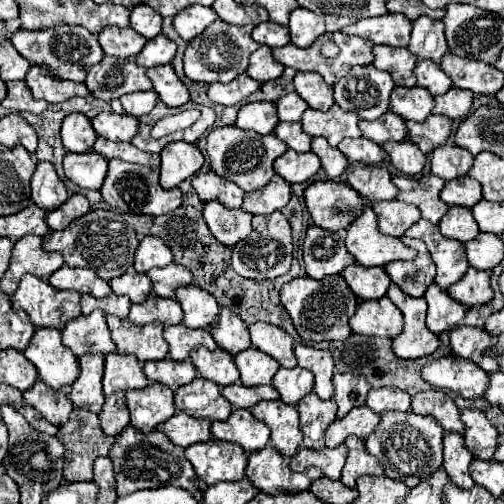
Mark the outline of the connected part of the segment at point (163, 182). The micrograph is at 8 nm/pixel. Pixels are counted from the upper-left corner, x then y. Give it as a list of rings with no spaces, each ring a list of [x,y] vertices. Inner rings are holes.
[[[170,142],[160,156],[160,186],[164,190],[176,188],[182,180],[194,176],[204,164],[204,156],[198,146],[188,142]]]

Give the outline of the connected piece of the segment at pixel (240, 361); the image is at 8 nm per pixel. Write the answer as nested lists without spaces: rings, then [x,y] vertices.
[[[250,346],[244,352],[238,352],[234,356],[234,362],[240,370],[240,380],[244,386],[260,386],[270,384],[274,374],[278,372],[278,362],[272,356],[266,356],[264,352],[258,352],[258,348]]]

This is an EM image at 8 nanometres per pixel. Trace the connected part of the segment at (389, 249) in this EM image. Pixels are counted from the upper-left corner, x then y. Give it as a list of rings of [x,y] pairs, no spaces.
[[[366,208],[364,214],[350,224],[346,248],[362,266],[384,266],[390,260],[416,258],[414,248],[408,248],[400,238],[386,236],[378,230],[378,222],[372,208]]]

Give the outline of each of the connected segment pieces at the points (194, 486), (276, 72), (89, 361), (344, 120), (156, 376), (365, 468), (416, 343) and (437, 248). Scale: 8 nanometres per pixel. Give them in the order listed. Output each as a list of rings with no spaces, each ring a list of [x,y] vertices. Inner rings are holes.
[[[126,426],[126,430],[122,430],[122,434],[116,438],[116,444],[110,450],[110,458],[114,462],[118,497],[128,496],[130,492],[146,490],[146,488],[178,486],[192,494],[198,494],[198,500],[202,500],[202,494],[208,488],[206,484],[202,484],[202,490],[200,490],[198,476],[196,476],[192,464],[186,460],[184,448],[178,448],[176,444],[172,444],[170,438],[164,436],[160,430],[144,434],[134,426]]]
[[[260,46],[252,56],[250,56],[250,64],[248,64],[248,76],[258,80],[258,82],[268,82],[268,80],[276,80],[282,76],[284,66],[278,64],[272,58],[272,52],[268,46]]]
[[[86,354],[86,356],[80,356],[78,360],[80,360],[80,376],[72,384],[68,398],[72,400],[74,408],[86,408],[90,412],[100,414],[104,404],[104,392],[102,392],[104,356]]]
[[[334,104],[330,110],[320,112],[308,108],[302,116],[302,130],[310,136],[324,136],[330,146],[338,146],[342,138],[360,138],[358,116]]]
[[[164,358],[156,362],[144,362],[144,374],[154,382],[162,382],[170,386],[172,390],[178,390],[180,386],[196,378],[196,368],[190,360],[174,362],[174,360]]]
[[[348,436],[346,442],[344,442],[350,450],[348,454],[348,460],[344,464],[344,470],[342,470],[342,482],[350,488],[356,486],[356,480],[364,474],[376,474],[376,476],[384,476],[384,468],[378,464],[378,460],[374,460],[374,456],[370,456],[366,452],[366,446],[364,446],[364,440],[356,438],[356,436]]]
[[[390,284],[386,296],[404,314],[404,332],[392,340],[392,350],[398,358],[428,356],[438,348],[438,336],[426,328],[426,300],[402,294],[396,284]]]
[[[418,220],[414,226],[408,228],[406,236],[418,238],[428,246],[428,250],[432,254],[432,260],[438,268],[438,274],[436,274],[434,282],[440,288],[446,290],[448,286],[456,284],[466,274],[470,264],[466,260],[464,244],[442,236],[440,228],[436,224],[430,224],[426,220]]]

